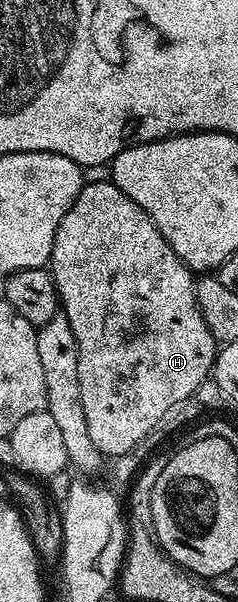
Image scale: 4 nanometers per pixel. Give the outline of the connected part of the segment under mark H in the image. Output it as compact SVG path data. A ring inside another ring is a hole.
M110 181L85 183L74 205L70 205L66 217L62 217L58 233L54 233L50 274L56 286L59 310L70 321L70 329L78 345L78 385L82 389L82 413L86 413L86 429L90 429L94 445L98 445L105 457L126 454L146 438L159 419L165 416L166 409L173 408L178 401L186 401L209 378L213 370L218 344L198 309L196 279L190 268L176 256L174 249L170 249L166 237L162 237L158 225L154 225L146 209L142 209L142 205L134 205L134 201L130 201L130 197L126 197L126 193L122 193L122 189L118 189Z

